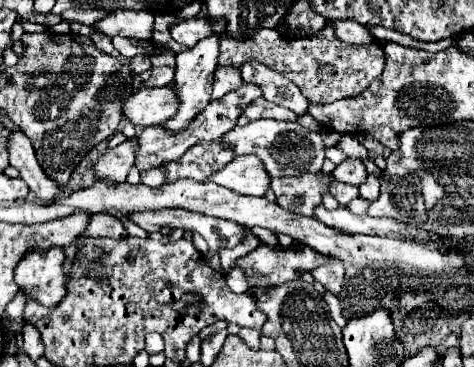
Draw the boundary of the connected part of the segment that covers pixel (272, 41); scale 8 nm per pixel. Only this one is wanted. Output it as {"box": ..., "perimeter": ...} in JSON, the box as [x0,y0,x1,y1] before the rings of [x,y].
{"box":[218,26,384,104],"perimeter":[[[326,26],[312,38],[290,38],[282,36],[276,30],[262,30],[258,36],[250,40],[230,40],[230,36],[222,36],[220,40],[222,52],[218,54],[220,66],[240,68],[246,60],[258,60],[260,64],[280,72],[284,78],[292,80],[308,102],[330,104],[340,98],[360,94],[374,78],[378,78],[384,70],[384,52],[380,44],[370,46],[352,46],[338,40],[332,27]]]}

